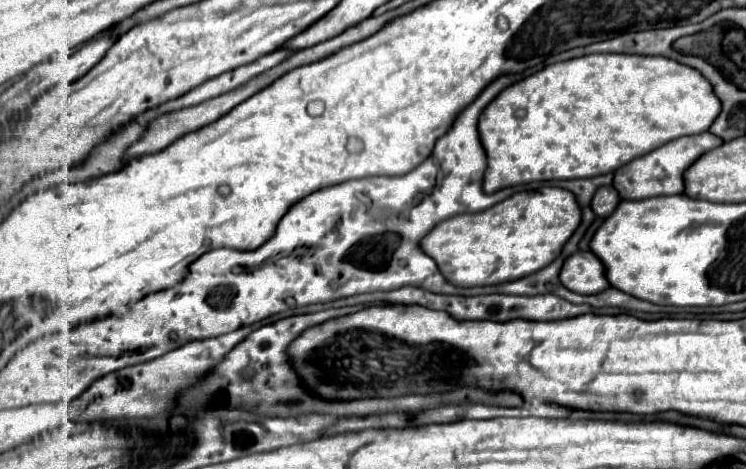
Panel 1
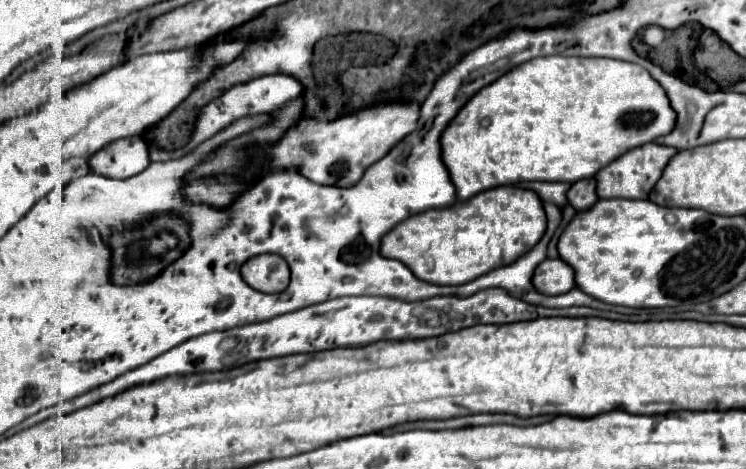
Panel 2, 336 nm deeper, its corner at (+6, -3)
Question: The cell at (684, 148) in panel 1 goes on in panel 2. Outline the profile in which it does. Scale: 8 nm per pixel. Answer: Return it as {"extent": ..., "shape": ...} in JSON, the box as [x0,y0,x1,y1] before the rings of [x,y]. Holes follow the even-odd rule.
{"extent":[595,144,677,198],"shape":[[[645,144],[641,148],[633,148],[625,152],[625,156],[619,156],[617,160],[613,160],[613,164],[597,172],[595,176],[597,196],[599,198],[647,198],[673,154],[677,154],[677,148],[669,148],[663,144]]]}

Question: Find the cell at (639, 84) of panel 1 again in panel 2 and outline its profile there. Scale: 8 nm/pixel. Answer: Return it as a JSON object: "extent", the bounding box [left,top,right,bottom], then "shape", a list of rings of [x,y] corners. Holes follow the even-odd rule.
{"extent":[441,56,677,200],"shape":[[[543,56],[509,70],[501,80],[481,88],[453,118],[441,136],[443,162],[449,168],[459,200],[519,180],[577,182],[593,178],[627,150],[649,144],[673,130],[677,116],[661,84],[645,68],[613,58]]]}

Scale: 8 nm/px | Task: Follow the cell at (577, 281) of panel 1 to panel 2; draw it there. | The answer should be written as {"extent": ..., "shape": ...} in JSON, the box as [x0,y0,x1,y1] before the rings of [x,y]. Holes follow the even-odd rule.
{"extent":[533,258,575,296],"shape":[[[557,258],[557,260],[543,260],[535,268],[533,286],[541,294],[549,294],[549,296],[565,294],[565,292],[569,292],[569,288],[575,288],[575,272],[561,258]]]}

